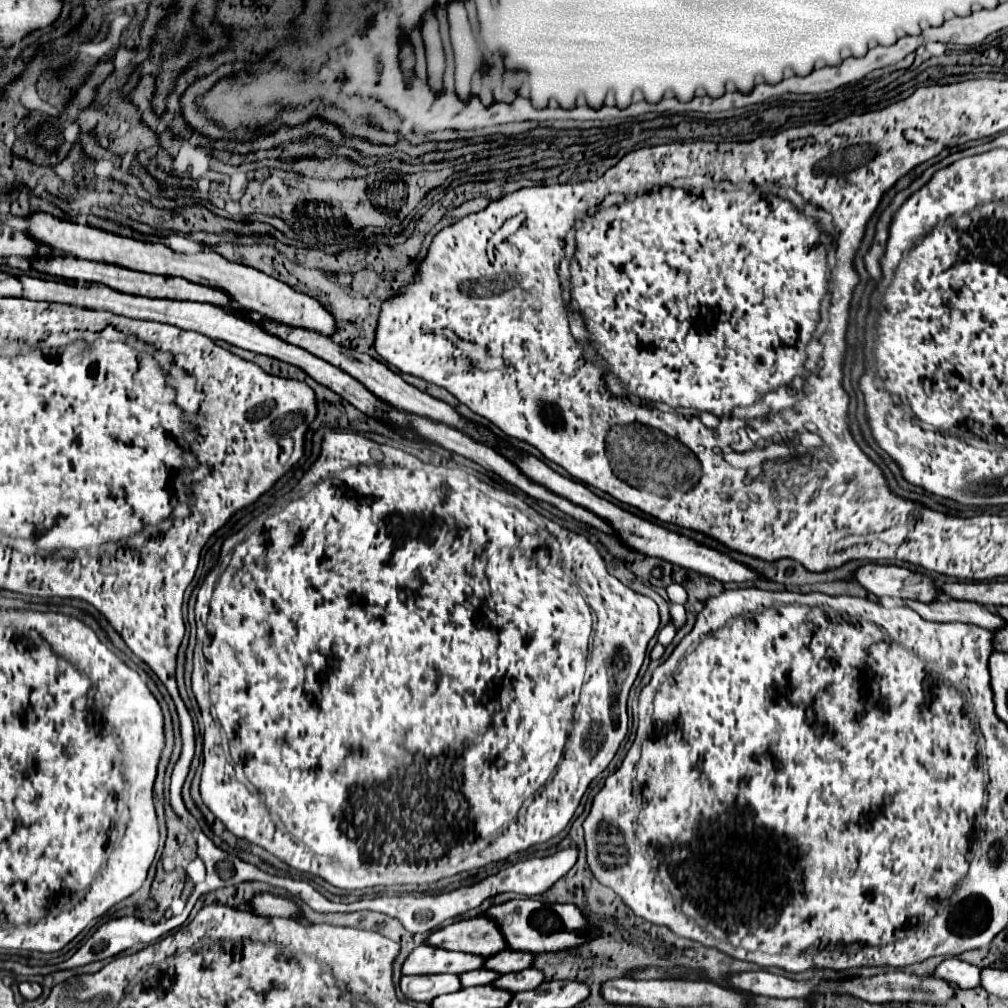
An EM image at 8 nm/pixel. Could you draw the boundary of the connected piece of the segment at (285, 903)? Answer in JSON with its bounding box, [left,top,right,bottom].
[251,894,301,918]

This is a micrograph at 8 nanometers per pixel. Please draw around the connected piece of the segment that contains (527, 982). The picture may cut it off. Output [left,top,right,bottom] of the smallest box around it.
[493,968,545,992]

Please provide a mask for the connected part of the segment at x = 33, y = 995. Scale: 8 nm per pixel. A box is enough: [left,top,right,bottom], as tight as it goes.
[19,982,41,1000]

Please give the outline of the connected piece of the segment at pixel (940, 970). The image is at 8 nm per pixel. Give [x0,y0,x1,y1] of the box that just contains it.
[935,958,981,990]

